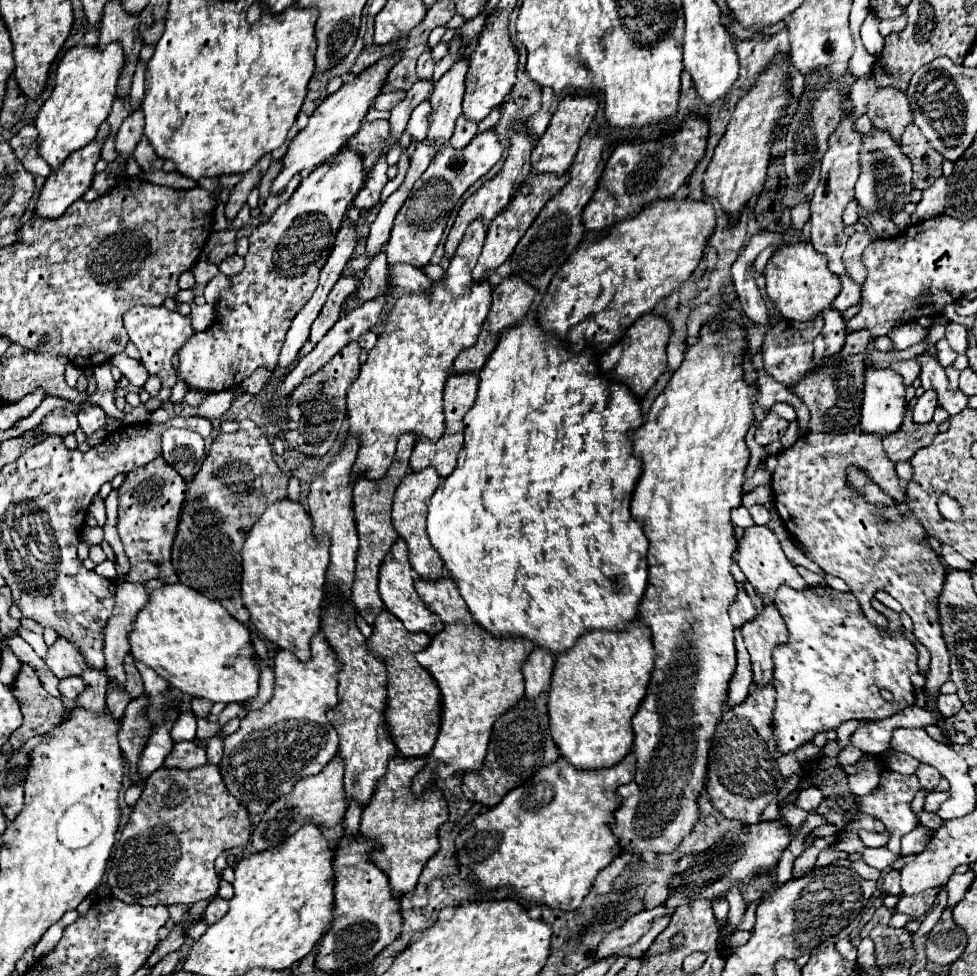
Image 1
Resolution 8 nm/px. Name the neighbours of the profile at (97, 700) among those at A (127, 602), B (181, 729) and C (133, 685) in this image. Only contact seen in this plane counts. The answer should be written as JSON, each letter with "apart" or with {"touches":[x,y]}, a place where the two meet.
{"A":{"touches":[107,675]},"B":"apart","C":"apart"}

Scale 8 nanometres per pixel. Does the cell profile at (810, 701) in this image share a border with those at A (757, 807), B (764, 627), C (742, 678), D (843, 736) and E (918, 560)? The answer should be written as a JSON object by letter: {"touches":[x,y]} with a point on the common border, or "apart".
{"A":{"touches":[772,727]},"B":{"touches":[778,645]},"C":"apart","D":{"touches":[847,721]},"E":{"touches":[873,608]}}

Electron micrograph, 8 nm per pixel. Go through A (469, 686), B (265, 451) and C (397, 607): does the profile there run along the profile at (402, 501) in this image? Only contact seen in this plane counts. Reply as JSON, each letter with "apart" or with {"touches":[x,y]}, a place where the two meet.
{"A":{"touches":[430,579]},"B":"apart","C":{"touches":[408,555]}}

